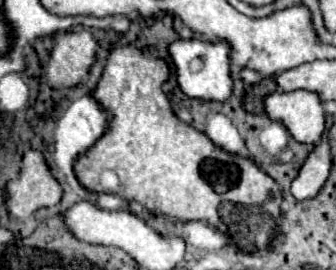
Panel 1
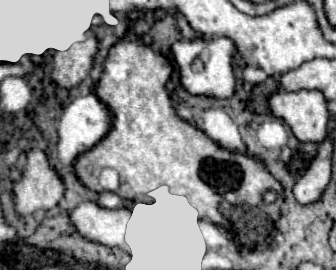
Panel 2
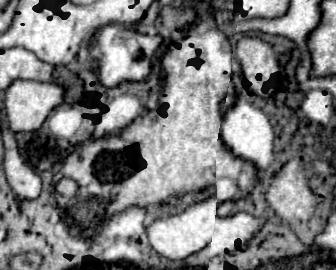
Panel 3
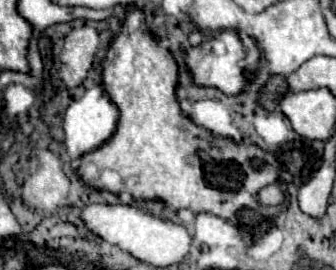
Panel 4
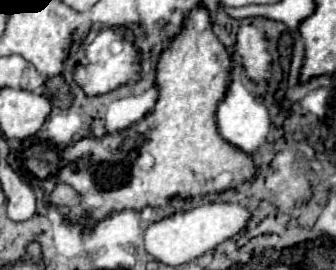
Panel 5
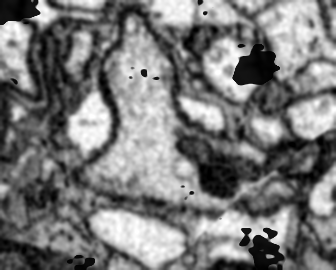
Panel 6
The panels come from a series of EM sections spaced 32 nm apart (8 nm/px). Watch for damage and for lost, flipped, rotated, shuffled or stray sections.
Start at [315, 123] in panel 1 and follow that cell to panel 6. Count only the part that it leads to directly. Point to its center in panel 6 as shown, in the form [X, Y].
[313, 119]

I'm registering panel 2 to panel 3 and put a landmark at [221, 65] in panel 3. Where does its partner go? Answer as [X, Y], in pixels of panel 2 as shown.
[115, 74]

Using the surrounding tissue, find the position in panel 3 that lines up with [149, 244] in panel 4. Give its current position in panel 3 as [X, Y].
[187, 235]

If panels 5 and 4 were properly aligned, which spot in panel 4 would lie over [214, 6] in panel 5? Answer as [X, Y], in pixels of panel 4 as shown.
[121, 6]

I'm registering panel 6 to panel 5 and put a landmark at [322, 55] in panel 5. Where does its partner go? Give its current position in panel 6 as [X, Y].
[7, 61]

